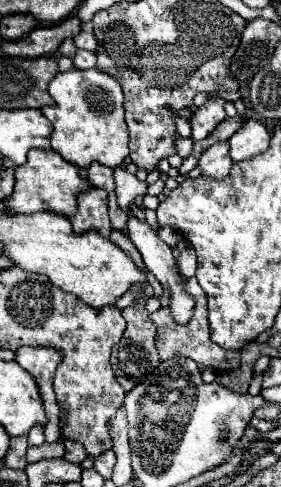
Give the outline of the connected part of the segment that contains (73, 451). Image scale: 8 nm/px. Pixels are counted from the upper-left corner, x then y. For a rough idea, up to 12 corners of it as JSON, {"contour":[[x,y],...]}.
{"contour":[[66,440],[64,458],[80,464],[86,458],[84,448],[78,442]]}

